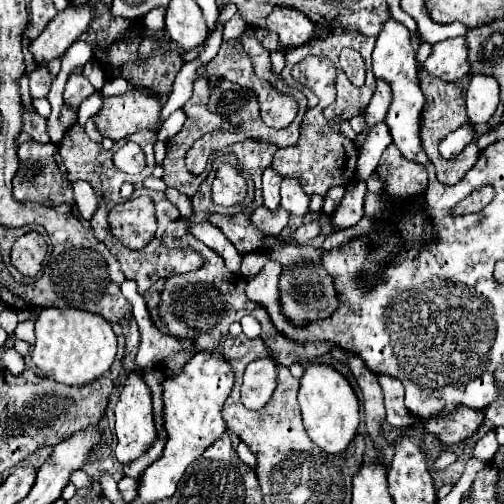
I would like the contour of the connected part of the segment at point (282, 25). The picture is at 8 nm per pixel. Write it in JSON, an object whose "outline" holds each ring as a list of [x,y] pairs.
{"outline":[[[276,6],[272,14],[266,18],[266,28],[274,30],[280,36],[280,42],[288,48],[302,46],[314,32],[314,22],[304,18],[300,10],[292,10],[290,6]]]}

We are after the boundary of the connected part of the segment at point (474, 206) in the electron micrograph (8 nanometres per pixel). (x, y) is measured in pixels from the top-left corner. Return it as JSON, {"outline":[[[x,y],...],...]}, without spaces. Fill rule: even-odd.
{"outline":[[[484,184],[480,188],[476,188],[470,196],[466,196],[460,204],[456,204],[452,208],[452,212],[456,216],[462,216],[462,214],[472,214],[472,212],[480,212],[486,204],[490,204],[494,198],[494,188],[490,184]]]}

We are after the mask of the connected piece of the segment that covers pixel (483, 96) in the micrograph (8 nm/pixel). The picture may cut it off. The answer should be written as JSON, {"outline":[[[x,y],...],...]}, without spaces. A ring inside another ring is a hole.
{"outline":[[[474,76],[466,92],[468,122],[488,122],[498,106],[498,82],[492,76]]]}

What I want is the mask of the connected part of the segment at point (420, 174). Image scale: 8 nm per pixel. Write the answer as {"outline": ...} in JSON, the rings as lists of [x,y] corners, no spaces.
{"outline":[[[390,144],[386,148],[386,152],[382,154],[378,174],[384,178],[386,190],[390,194],[394,194],[396,198],[416,196],[428,184],[428,176],[426,176],[424,166],[402,158],[400,150],[394,144]]]}

